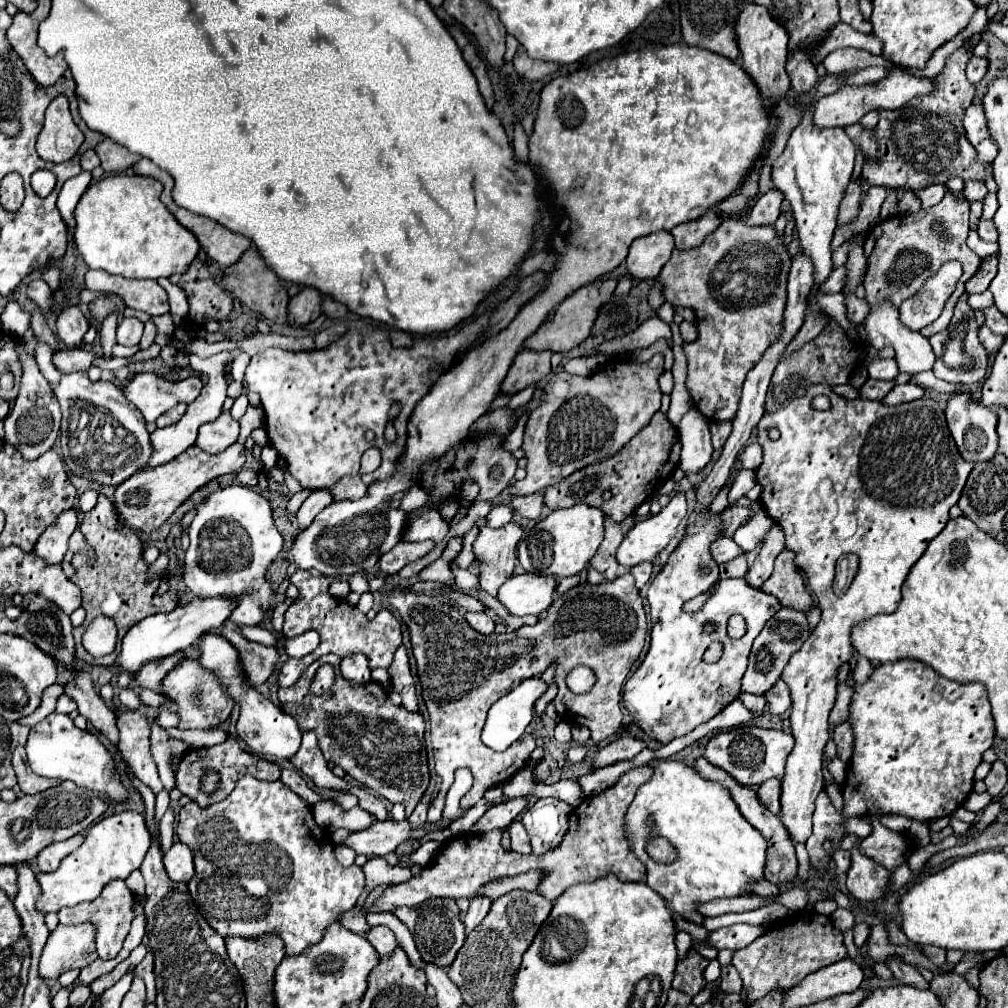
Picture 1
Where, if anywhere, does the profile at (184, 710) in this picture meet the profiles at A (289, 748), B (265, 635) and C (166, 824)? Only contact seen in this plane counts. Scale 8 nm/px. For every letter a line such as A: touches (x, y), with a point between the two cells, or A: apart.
A: touches (218, 682)
B: apart
C: apart

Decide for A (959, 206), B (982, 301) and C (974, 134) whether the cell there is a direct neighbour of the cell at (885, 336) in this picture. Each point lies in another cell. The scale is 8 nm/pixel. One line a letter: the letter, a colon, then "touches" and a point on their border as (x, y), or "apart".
A: touches (885, 301)
B: apart
C: apart

